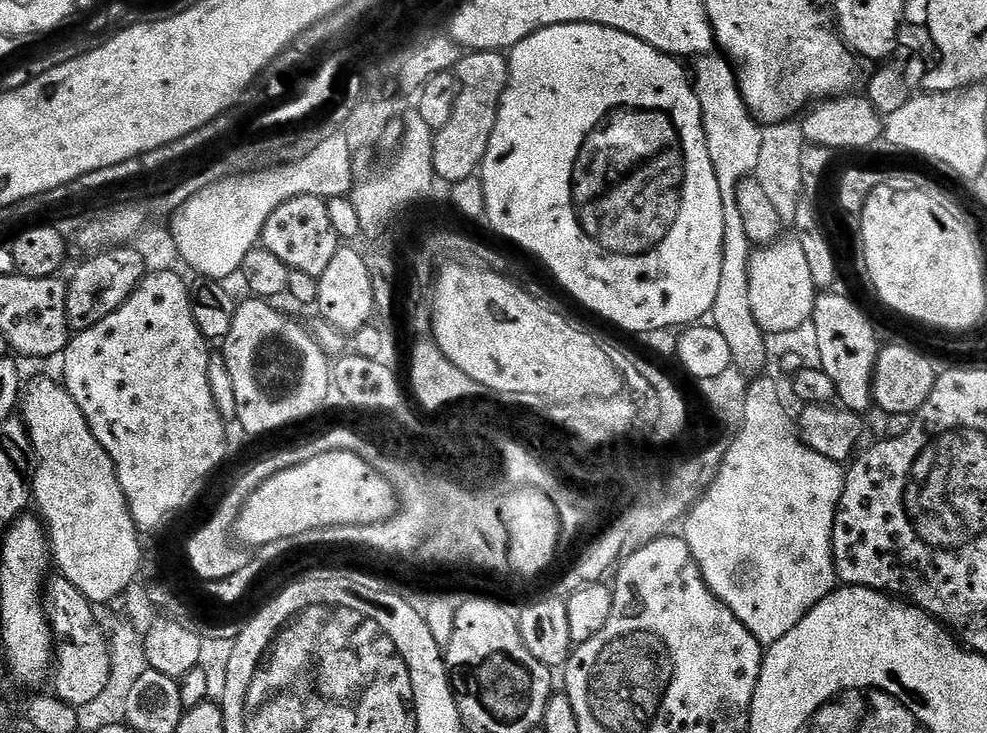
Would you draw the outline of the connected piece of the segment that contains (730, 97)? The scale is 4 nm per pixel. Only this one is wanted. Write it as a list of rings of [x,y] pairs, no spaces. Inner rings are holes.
[[[709,54],[695,61],[694,87],[702,106],[702,126],[710,150],[710,160],[718,178],[718,186],[724,203],[724,241],[722,242],[722,279],[718,282],[718,294],[712,304],[711,323],[726,338],[732,351],[732,363],[738,369],[760,374],[768,364],[768,344],[750,308],[750,260],[754,249],[747,237],[741,211],[738,210],[736,190],[741,180],[751,177],[758,166],[761,153],[763,127],[753,116],[740,93],[736,81],[736,68],[723,55]]]

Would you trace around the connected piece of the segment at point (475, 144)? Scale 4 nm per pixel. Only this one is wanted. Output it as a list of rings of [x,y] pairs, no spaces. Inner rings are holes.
[[[469,51],[461,55],[456,73],[456,97],[454,110],[441,128],[435,129],[433,138],[433,164],[436,176],[448,180],[449,185],[477,175],[484,161],[486,146],[490,146],[490,134],[494,134],[494,122],[498,118],[500,100],[508,85],[509,57],[503,51]]]

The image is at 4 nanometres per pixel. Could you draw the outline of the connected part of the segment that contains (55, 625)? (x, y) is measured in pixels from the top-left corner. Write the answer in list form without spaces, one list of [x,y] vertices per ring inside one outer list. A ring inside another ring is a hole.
[[[53,576],[53,580],[51,577],[46,584],[48,625],[52,627],[52,635],[56,639],[50,677],[56,687],[53,688],[55,695],[76,709],[93,701],[105,690],[111,674],[111,650],[105,633],[93,616],[93,605],[84,597],[82,590],[78,590],[78,586],[71,584],[65,576]]]

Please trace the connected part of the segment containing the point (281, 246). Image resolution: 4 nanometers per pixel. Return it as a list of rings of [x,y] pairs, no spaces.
[[[298,194],[282,202],[282,206],[278,206],[278,210],[274,210],[270,218],[266,218],[262,247],[278,254],[278,258],[282,258],[288,268],[297,272],[317,278],[326,274],[326,266],[330,266],[330,261],[341,246],[342,239],[334,230],[325,197]]]

